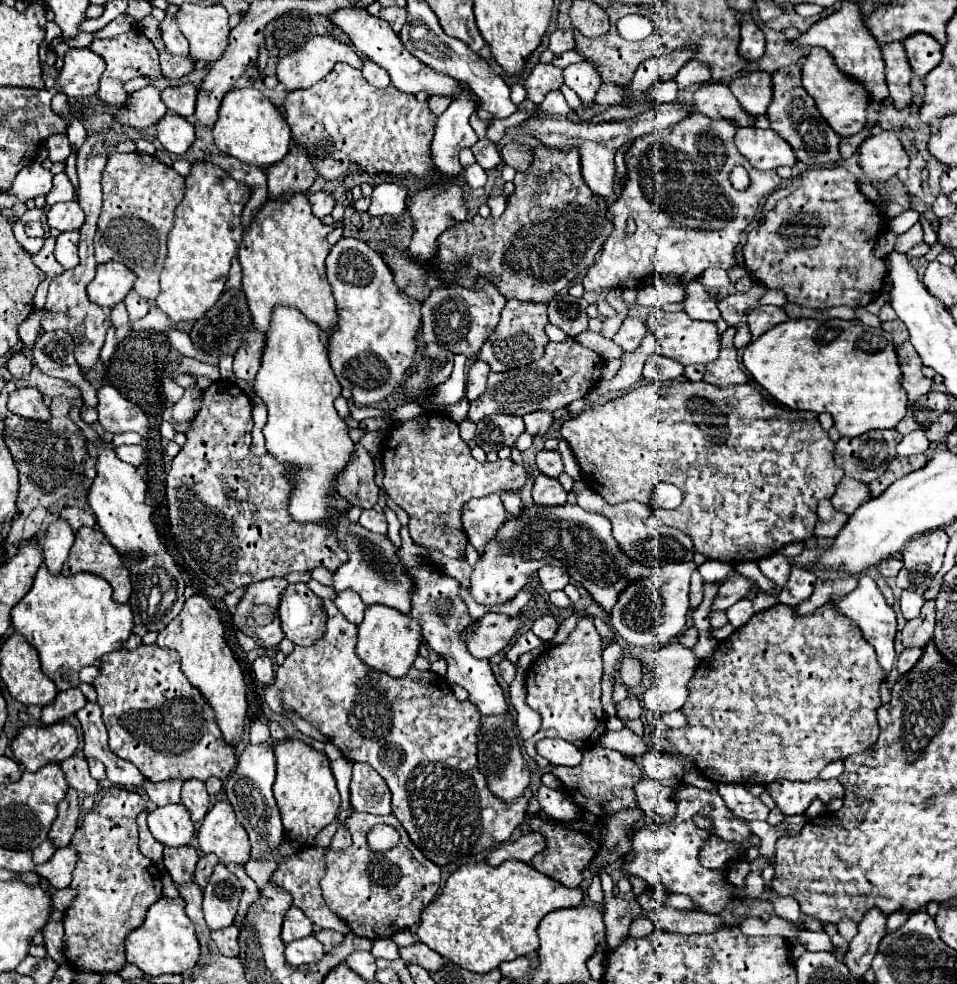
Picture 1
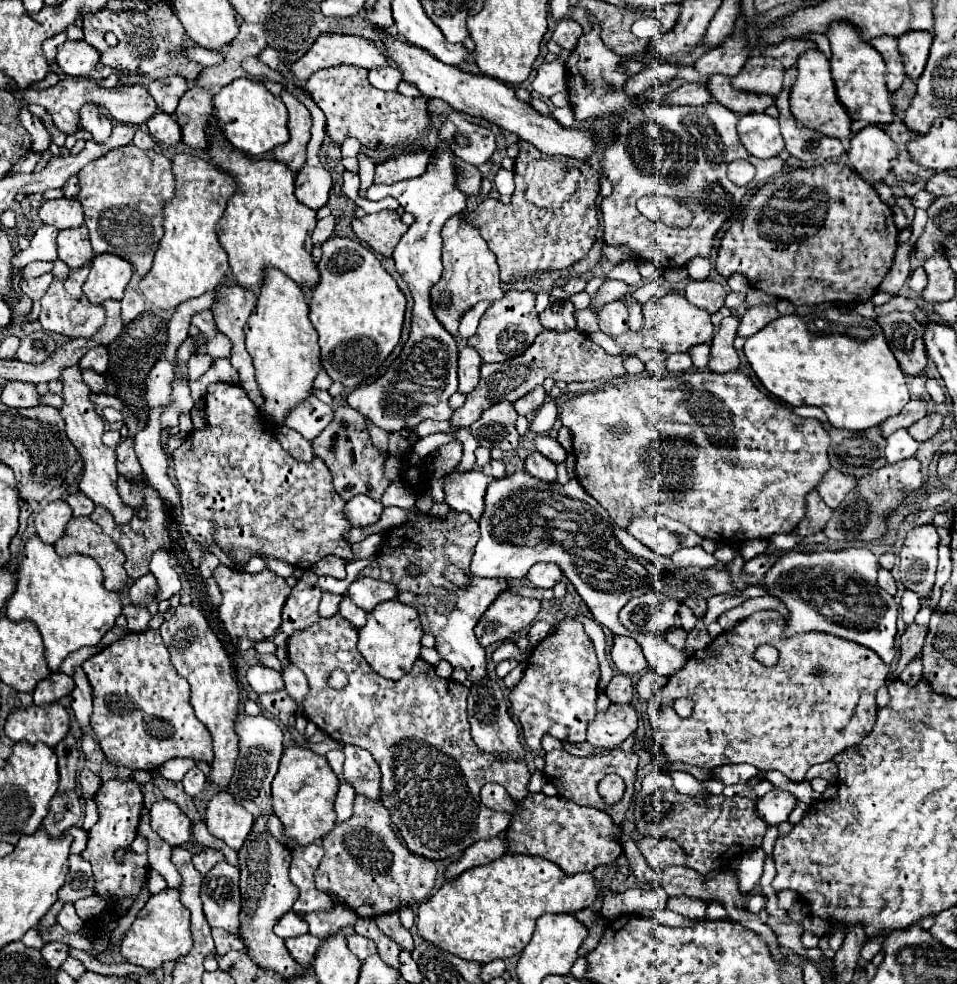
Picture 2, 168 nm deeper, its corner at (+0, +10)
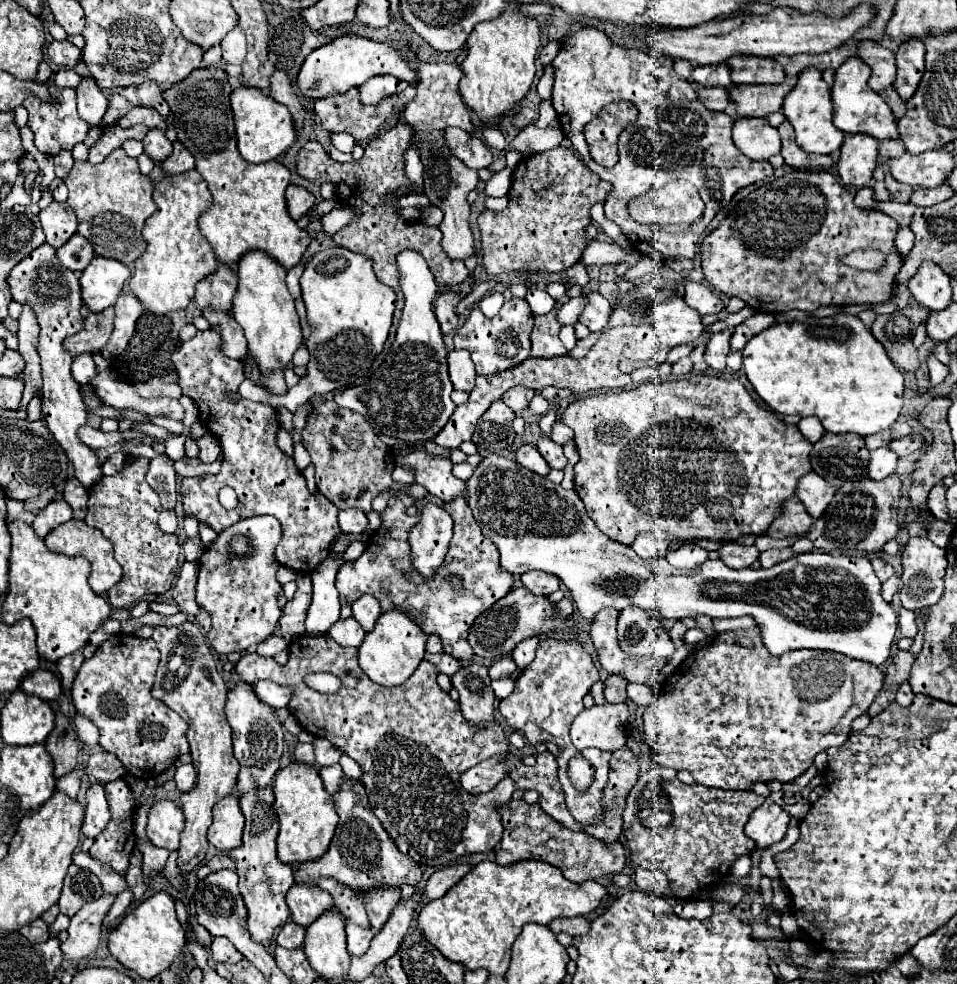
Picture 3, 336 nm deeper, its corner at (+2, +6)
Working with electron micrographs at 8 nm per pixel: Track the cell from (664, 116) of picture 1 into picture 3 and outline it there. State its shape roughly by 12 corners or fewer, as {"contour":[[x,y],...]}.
{"contour":[[698,87],[698,101],[712,111],[726,111],[724,87]]}

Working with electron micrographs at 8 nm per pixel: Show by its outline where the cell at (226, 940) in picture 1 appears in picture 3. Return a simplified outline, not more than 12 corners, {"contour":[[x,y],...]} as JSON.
{"contour":[[214,937],[210,951],[216,963],[238,963],[238,949],[226,937]]}

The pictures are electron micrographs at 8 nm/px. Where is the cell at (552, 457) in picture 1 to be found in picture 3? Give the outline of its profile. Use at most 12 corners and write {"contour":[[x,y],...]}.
{"contour":[[550,437],[536,447],[552,469],[564,469],[562,447]]}

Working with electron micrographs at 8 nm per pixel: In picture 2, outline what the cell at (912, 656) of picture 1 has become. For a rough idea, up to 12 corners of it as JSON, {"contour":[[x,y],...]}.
{"contour":[[912,661],[900,675],[906,685],[922,679],[922,661]]}

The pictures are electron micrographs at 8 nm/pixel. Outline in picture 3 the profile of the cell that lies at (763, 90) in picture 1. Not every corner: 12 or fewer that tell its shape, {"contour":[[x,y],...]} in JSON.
{"contour":[[770,57],[726,61],[734,85],[782,83],[784,69]]}

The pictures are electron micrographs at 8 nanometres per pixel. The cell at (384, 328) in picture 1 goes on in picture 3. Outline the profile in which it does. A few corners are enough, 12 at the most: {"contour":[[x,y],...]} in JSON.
{"contour":[[344,247],[300,277],[306,377],[286,395],[239,397],[292,413],[352,387],[382,353],[396,293]]}

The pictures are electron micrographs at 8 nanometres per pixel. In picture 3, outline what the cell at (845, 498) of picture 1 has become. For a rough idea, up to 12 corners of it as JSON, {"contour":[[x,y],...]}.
{"contour":[[818,473],[800,479],[796,495],[818,519],[838,487]]}

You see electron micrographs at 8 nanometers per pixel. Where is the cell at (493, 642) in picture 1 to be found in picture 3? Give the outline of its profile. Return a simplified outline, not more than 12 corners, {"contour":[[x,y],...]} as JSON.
{"contour":[[512,589],[470,627],[476,655],[496,659],[532,637],[574,629],[554,603]]}

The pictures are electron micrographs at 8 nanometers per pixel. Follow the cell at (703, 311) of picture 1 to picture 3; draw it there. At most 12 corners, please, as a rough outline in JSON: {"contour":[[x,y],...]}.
{"contour":[[686,283],[684,301],[700,315],[720,313],[722,299],[702,283]]}

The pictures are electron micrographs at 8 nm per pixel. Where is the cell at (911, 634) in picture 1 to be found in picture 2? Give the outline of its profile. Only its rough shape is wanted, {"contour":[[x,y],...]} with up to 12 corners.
{"contour":[[916,623],[900,637],[898,677],[912,659],[920,657],[926,629]]}

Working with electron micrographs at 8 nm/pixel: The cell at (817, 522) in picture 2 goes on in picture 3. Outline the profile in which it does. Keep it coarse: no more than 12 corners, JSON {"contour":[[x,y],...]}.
{"contour":[[784,501],[784,517],[768,529],[776,539],[808,533],[814,519],[802,501]]}

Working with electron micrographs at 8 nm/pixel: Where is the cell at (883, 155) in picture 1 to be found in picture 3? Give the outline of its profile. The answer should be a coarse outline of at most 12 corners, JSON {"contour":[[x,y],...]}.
{"contour":[[846,137],[838,175],[864,187],[878,165],[878,141]]}

